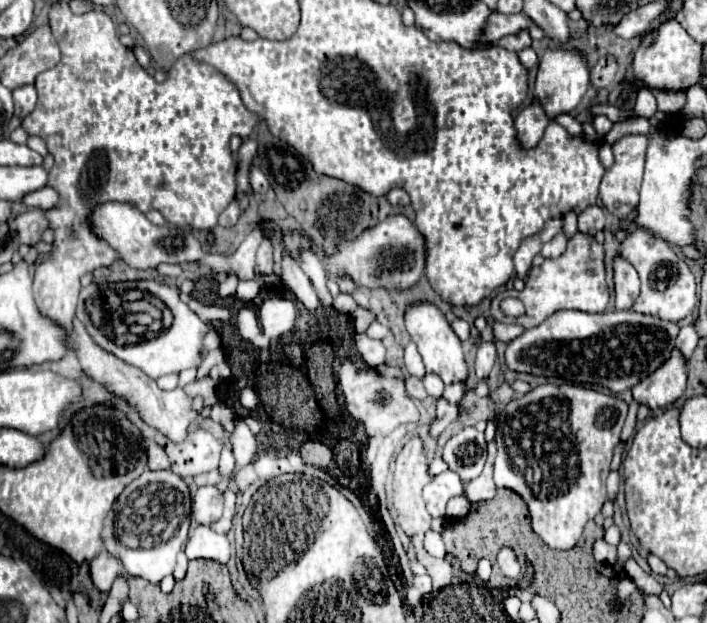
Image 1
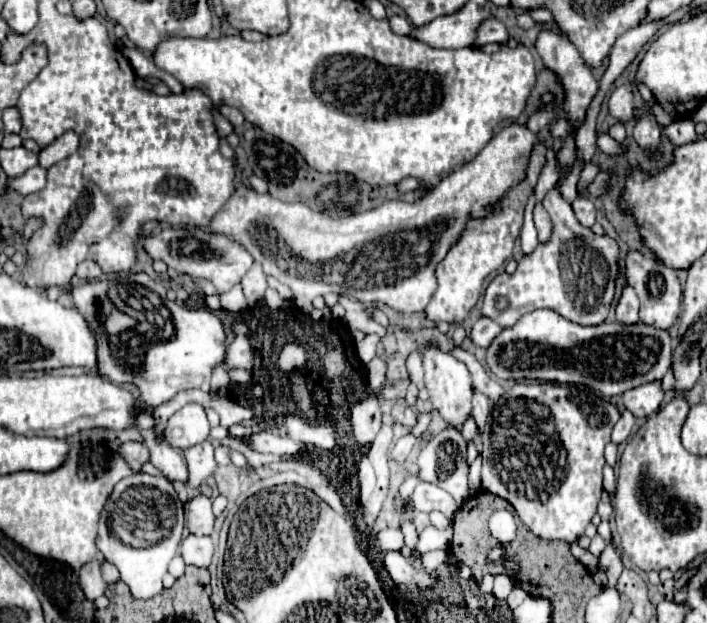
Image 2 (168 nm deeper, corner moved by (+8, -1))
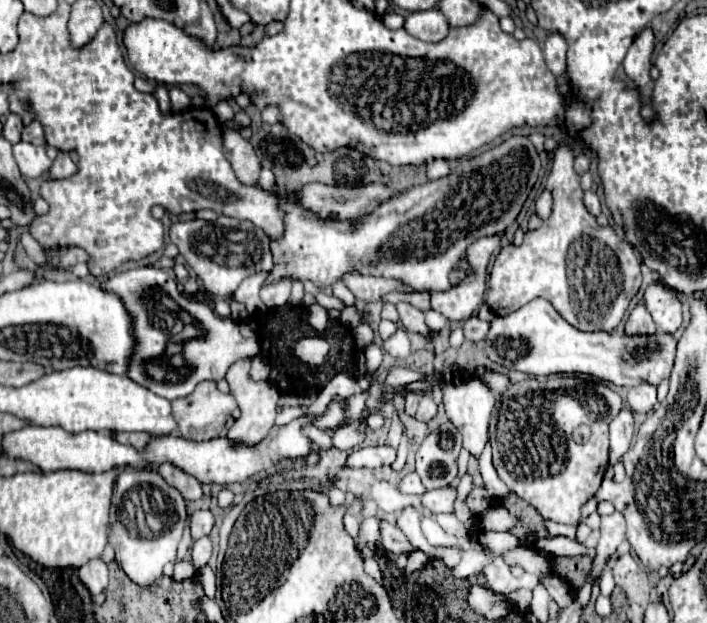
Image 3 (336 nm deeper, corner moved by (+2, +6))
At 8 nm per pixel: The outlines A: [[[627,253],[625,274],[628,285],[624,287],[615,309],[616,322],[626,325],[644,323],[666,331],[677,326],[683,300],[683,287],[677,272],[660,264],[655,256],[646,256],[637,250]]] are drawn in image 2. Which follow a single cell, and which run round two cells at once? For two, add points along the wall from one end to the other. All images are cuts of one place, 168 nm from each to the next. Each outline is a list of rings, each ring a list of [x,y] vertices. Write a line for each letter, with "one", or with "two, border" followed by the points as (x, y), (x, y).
A: two, border (628, 285), (635, 292), (639, 301), (638, 315), (641, 322)

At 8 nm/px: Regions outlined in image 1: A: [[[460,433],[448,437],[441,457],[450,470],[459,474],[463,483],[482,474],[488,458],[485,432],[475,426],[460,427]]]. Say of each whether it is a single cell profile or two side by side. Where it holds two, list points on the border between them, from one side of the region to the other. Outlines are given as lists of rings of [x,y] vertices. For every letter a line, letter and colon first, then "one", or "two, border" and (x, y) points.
A: one

